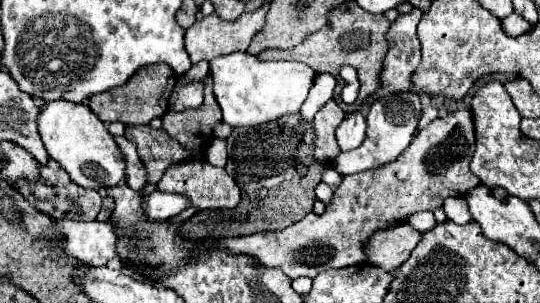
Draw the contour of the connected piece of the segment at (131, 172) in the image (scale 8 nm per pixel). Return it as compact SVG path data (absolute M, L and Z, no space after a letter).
M115 136L114 140L118 144L124 158L126 158L126 184L136 190L142 192L146 186L146 168L142 164L142 160L138 158L136 152L136 144L130 142L124 136Z

